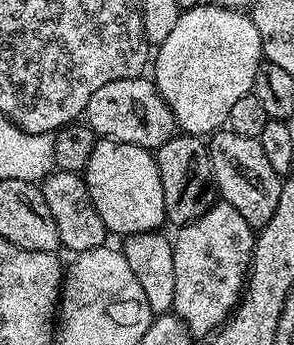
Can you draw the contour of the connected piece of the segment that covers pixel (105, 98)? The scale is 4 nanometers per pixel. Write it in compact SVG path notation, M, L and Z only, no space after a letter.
M145 75L131 79L115 79L104 87L99 87L99 91L95 91L91 99L87 99L83 121L98 138L131 143L150 151L157 150L178 132L173 112L157 94L156 85Z

